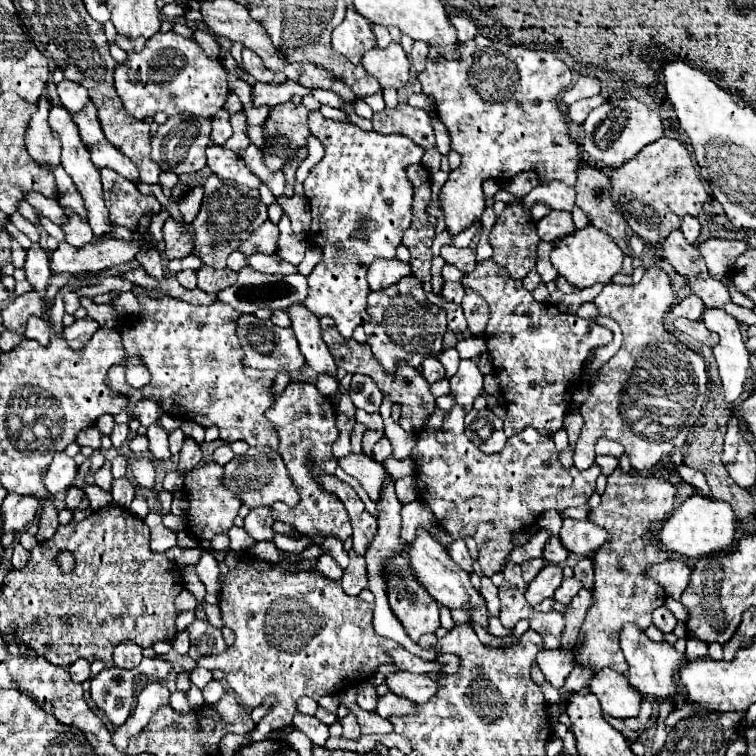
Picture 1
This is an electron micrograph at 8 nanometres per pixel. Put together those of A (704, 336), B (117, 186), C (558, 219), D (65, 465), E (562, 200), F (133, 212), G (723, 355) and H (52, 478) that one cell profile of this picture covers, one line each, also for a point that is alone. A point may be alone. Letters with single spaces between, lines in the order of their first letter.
A
B F
C
D H
E
G

